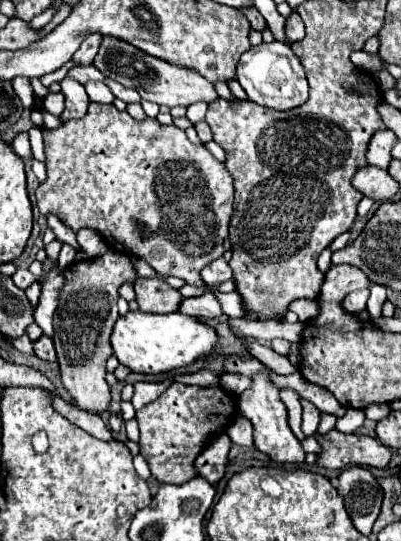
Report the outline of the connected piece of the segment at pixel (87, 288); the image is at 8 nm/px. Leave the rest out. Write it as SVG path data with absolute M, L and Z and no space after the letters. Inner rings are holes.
M108 251L102 257L84 259L84 261L76 261L72 265L68 265L64 275L66 275L66 285L62 289L60 303L58 303L58 309L54 315L54 337L52 337L56 353L58 353L62 383L66 387L66 391L70 393L72 403L78 409L88 411L92 415L102 415L110 407L110 385L106 383L106 361L112 355L110 335L112 335L112 327L116 325L116 319L118 319L118 307L116 307L116 301L120 297L118 289L124 283L134 283L138 279L138 273L128 255L118 253L118 251Z

